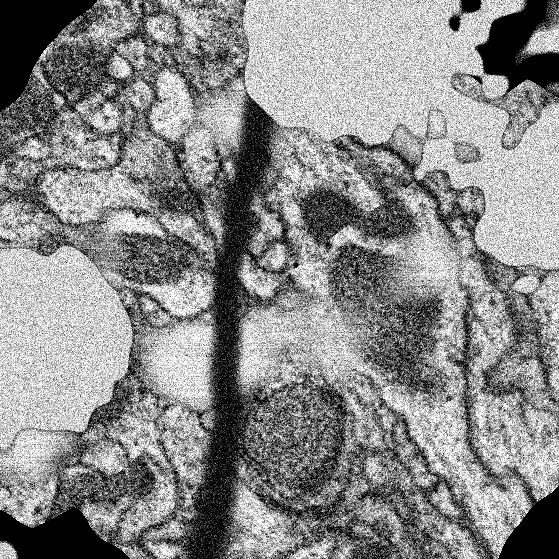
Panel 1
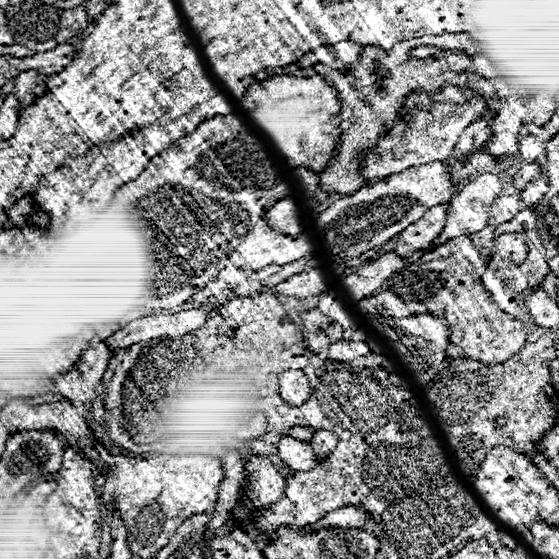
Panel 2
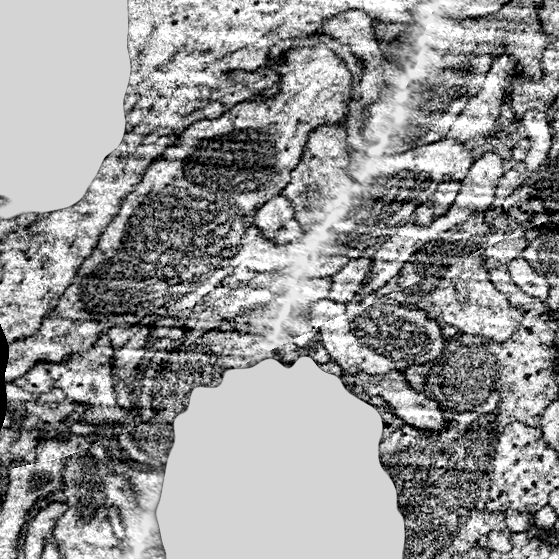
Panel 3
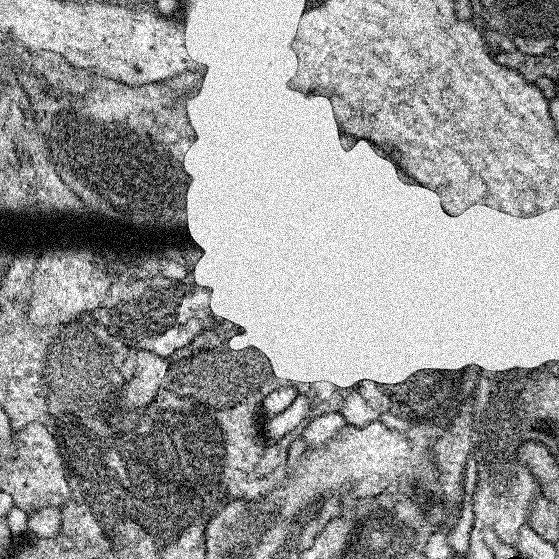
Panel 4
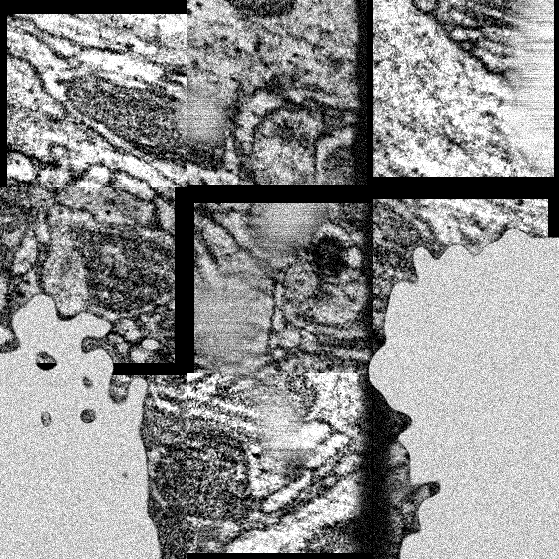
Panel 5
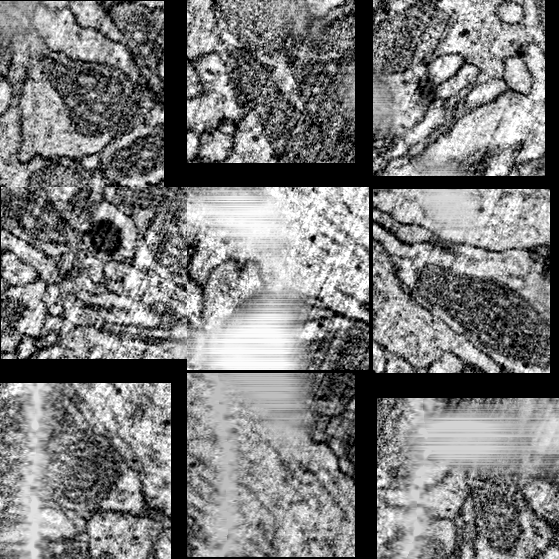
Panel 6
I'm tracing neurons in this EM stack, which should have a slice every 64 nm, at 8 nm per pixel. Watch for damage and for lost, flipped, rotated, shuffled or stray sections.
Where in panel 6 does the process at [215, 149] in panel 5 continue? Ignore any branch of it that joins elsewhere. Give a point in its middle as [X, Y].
[503, 301]

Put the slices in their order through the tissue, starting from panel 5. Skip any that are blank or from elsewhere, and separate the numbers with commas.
5, 6, 4, 3, 2, 1

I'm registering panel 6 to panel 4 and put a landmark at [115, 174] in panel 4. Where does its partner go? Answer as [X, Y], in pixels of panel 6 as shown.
[484, 319]

